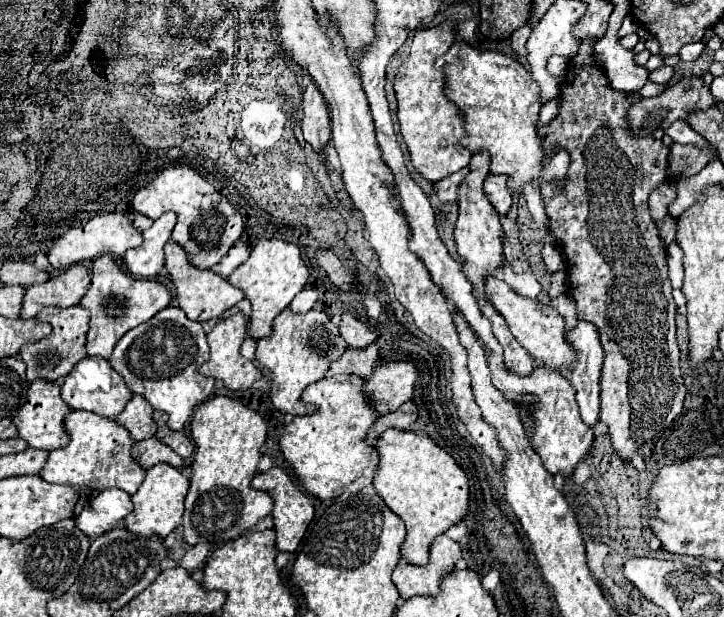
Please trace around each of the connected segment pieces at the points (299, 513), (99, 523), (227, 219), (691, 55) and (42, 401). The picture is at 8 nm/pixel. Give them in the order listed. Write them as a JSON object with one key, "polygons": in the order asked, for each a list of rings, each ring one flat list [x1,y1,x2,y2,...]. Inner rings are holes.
{"polygons":[[[273,466,267,472,259,472,253,482,253,488,267,490,273,496,273,520,275,520,275,532,277,532,277,548,281,552,295,552,301,538,307,532,307,526,314,518,315,508,311,498,295,484,295,478,281,466]],[[109,488,101,492,97,498,93,498,75,518,75,522,77,528,85,532,89,538,97,538,103,532,119,526,131,510,133,510,131,496,125,494,123,490]],[[187,166,165,168,157,180,137,190,133,210,152,220,159,218,163,212,175,212,177,226,173,228,173,240,189,252,189,260,197,268,211,268,217,264,243,232,241,214,203,176]],[[695,42,695,44,685,44,683,48,681,48,681,52,679,52,679,56,681,56,681,60,695,60,695,58,699,58,699,54,703,52,703,42]],[[35,380,29,386,27,404,19,410,17,418,13,418,19,436,29,442,31,448,43,448,43,450,55,450,69,444,69,436,65,430,65,416,71,412,67,402,61,398,61,384,49,382,49,380]]]}

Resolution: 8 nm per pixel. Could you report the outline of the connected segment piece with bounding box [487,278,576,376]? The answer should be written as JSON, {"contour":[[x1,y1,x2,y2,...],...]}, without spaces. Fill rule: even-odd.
{"contour":[[497,278,487,280,487,294,489,294,489,300,493,302,495,310,499,314,503,314,505,322,511,328,511,334,531,354,531,358,541,360,541,362,545,362,545,366,567,376,567,372,575,364,576,352,571,346,571,342,565,338,567,336,565,334,565,318,561,318,561,314,557,314,557,310,551,306,543,306,537,300,519,296,515,290,511,290,511,286,507,282,497,280]]}

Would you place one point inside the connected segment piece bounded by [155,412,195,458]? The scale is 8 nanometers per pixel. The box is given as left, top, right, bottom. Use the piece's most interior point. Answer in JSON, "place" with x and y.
{"place":[178,441]}

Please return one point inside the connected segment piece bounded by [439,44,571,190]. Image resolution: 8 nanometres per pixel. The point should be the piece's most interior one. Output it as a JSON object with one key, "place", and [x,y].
{"place":[500,100]}

